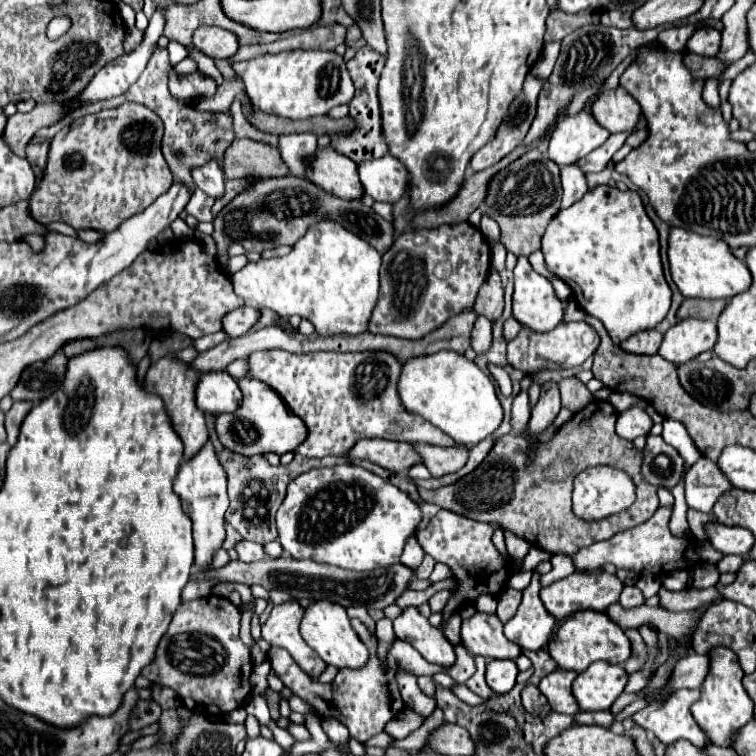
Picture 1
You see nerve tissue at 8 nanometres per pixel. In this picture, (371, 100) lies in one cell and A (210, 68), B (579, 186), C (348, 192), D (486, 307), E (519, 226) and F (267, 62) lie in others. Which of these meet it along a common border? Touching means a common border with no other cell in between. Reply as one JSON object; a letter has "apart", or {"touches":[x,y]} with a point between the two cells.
{"A":"apart","B":"apart","C":{"touches":[343,155]},"D":"apart","E":"apart","F":{"touches":[351,81]}}

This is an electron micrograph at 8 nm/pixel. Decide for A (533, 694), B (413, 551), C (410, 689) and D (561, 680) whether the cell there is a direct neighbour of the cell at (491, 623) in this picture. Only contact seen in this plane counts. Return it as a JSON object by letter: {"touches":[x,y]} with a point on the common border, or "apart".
{"A":"apart","B":"apart","C":"apart","D":"apart"}

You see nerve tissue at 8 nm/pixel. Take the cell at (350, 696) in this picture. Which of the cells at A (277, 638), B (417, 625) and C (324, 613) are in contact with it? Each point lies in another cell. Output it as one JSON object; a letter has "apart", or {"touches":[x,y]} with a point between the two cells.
{"A":{"touches":[294,660]},"B":{"touches":[419,653]},"C":{"touches":[363,643]}}

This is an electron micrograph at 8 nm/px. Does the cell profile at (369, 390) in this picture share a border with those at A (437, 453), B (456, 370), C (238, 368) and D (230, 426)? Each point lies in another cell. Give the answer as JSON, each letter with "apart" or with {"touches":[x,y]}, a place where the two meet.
{"A":{"touches":[436,445]},"B":{"touches":[420,415]},"C":{"touches":[249,366]},"D":{"touches":[287,407]}}

